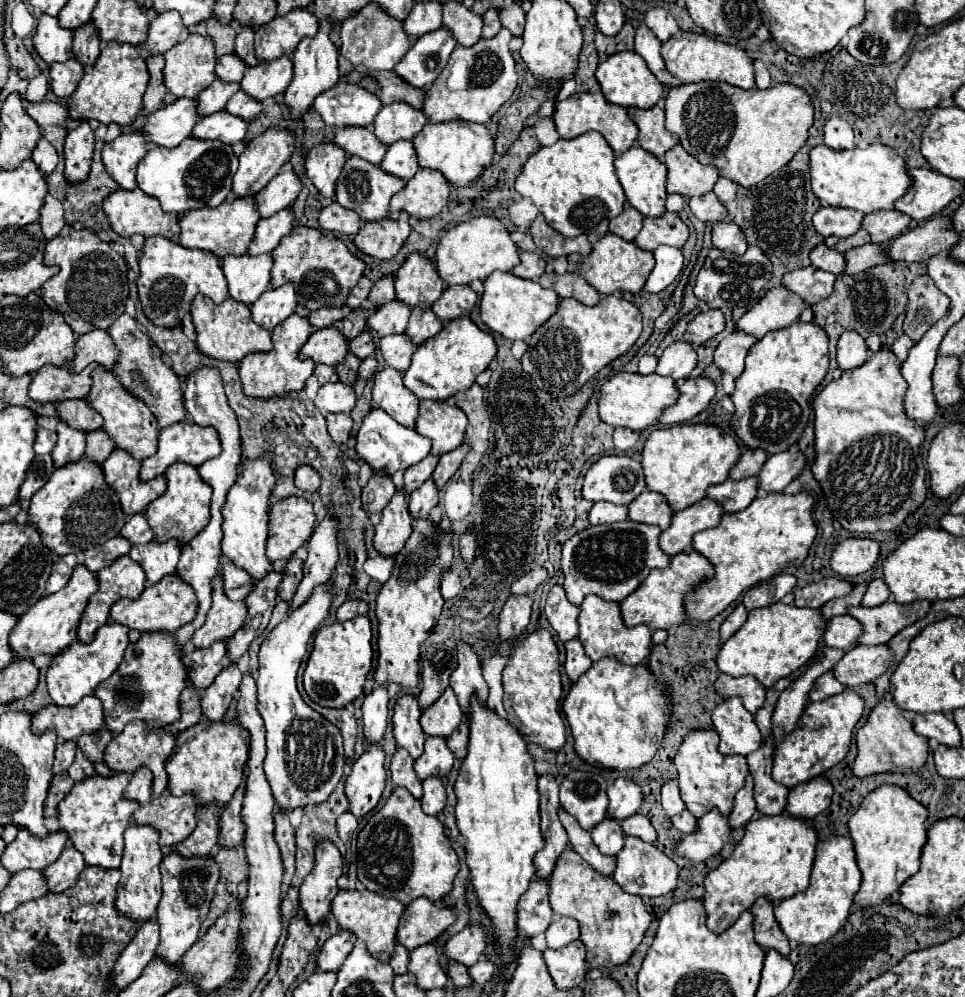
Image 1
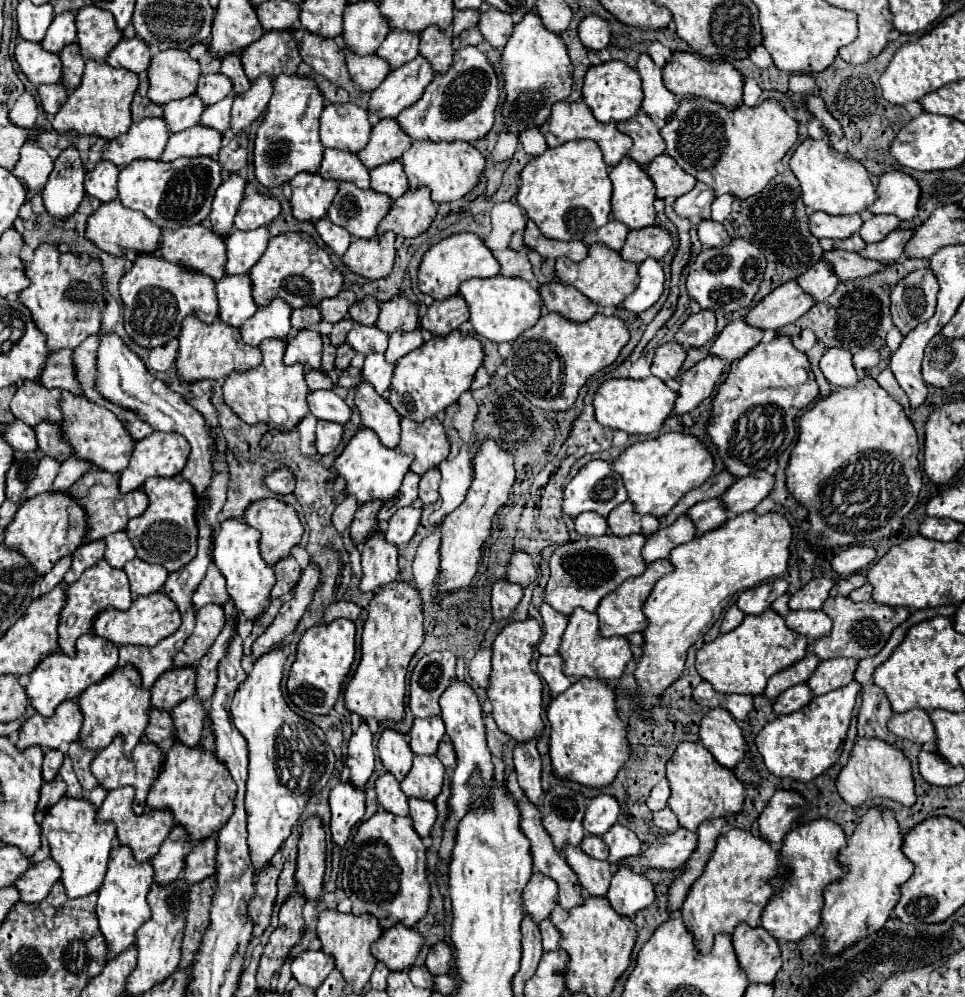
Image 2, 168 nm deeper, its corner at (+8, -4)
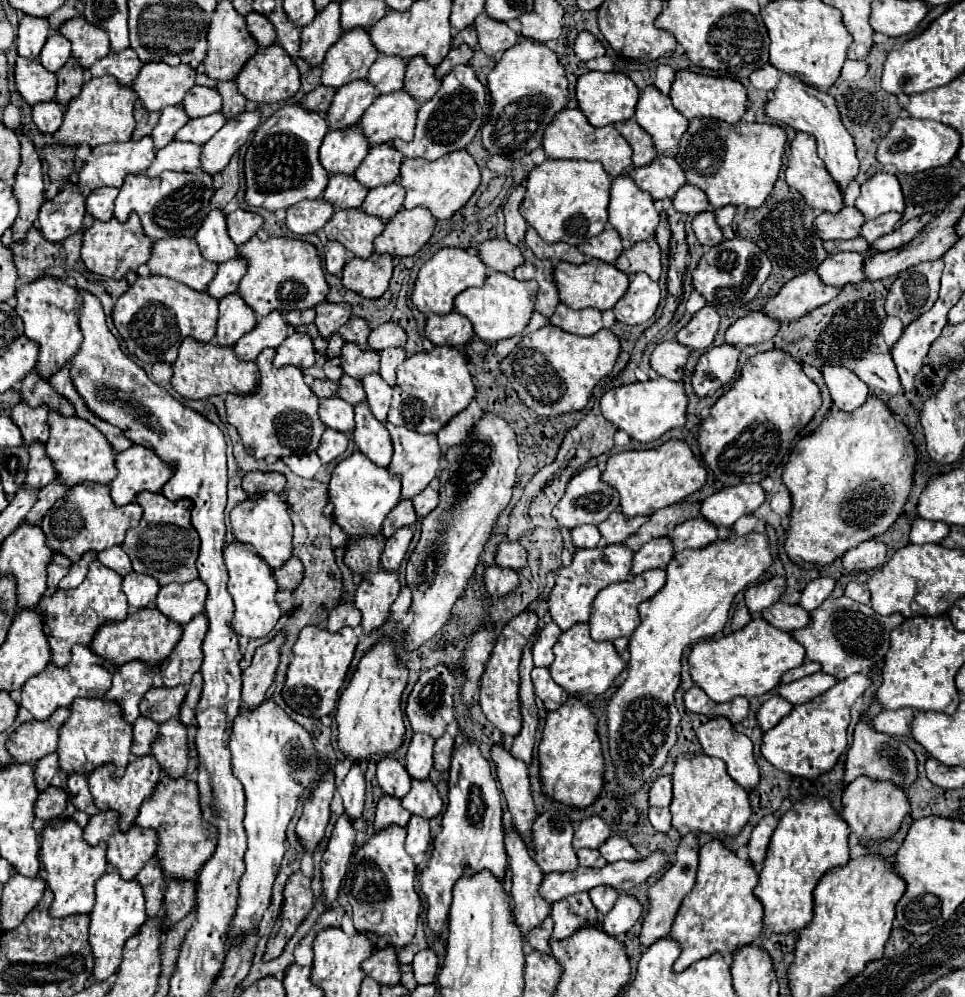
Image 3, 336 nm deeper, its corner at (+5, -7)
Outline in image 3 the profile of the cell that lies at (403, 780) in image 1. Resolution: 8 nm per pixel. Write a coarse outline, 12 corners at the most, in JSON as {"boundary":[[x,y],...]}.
{"boundary":[[382,795],[376,805],[374,829],[388,825],[406,827],[410,811],[400,799]]}

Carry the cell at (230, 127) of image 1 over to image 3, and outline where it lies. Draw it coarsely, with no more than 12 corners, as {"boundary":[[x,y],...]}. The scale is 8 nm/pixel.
{"boundary":[[172,141],[160,151],[146,175],[198,171],[204,145]]}

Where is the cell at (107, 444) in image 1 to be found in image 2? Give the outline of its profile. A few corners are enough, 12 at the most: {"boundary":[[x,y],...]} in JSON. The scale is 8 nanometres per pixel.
{"boundary":[[75,456],[61,464],[51,492],[71,488],[91,464]]}

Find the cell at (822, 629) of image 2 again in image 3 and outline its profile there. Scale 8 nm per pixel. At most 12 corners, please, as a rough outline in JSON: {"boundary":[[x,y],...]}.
{"boundary":[[774,603],[762,617],[788,633],[804,629],[810,613],[800,605]]}

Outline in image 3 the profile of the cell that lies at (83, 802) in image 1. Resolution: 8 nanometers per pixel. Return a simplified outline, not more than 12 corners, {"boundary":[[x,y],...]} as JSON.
{"boundary":[[62,819],[42,831],[52,917],[90,913],[106,843]]}

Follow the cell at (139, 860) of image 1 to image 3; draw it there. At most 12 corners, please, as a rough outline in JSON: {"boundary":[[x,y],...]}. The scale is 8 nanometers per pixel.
{"boundary":[[116,869],[96,881],[94,977],[118,971],[146,921],[144,891]]}

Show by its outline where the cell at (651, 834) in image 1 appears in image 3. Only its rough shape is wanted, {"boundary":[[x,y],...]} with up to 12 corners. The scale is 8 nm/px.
{"boundary":[[612,835],[600,847],[608,863],[640,859],[630,841]]}

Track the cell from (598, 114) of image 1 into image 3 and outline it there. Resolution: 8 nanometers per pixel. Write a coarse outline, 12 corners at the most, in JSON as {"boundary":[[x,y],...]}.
{"boundary":[[564,109],[544,131],[550,159],[600,161],[610,177],[632,165],[614,125]]}

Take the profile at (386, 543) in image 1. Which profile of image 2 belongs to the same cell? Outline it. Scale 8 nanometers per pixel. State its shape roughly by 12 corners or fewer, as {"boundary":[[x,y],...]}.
{"boundary":[[383,532],[365,542],[363,578],[357,586],[371,592],[397,580],[397,548]]}

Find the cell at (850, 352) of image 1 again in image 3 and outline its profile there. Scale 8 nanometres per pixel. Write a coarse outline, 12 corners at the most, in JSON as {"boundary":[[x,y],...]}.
{"boundary":[[822,367],[832,401],[854,411],[868,385],[846,367]]}

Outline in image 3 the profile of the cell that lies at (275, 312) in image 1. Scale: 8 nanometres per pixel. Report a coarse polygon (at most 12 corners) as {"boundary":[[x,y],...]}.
{"boundary":[[268,313],[244,333],[234,351],[254,361],[264,347],[280,347],[288,323]]}

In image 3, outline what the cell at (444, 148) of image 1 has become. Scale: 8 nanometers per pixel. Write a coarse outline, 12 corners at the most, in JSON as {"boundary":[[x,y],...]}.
{"boundary":[[468,151],[404,159],[404,207],[450,219],[482,177]]}

